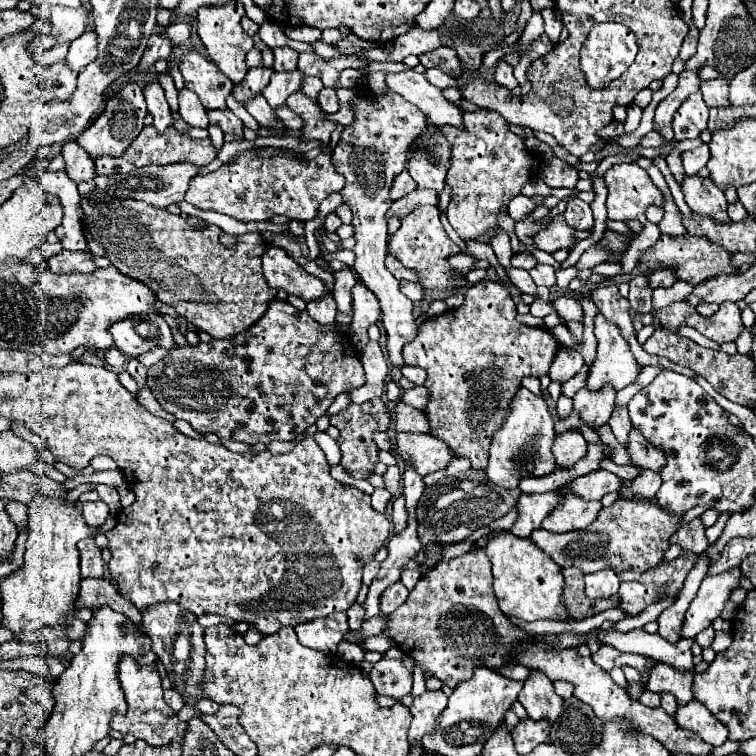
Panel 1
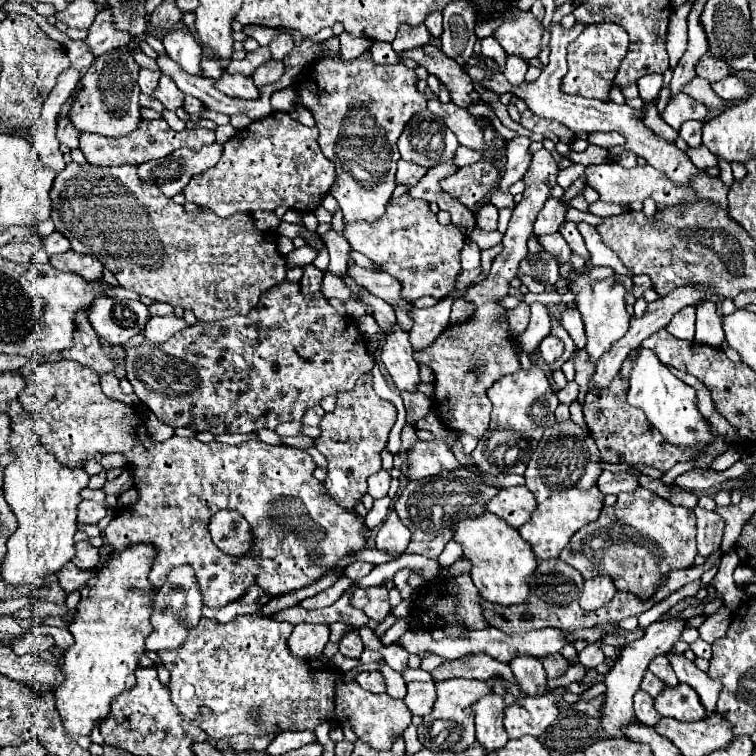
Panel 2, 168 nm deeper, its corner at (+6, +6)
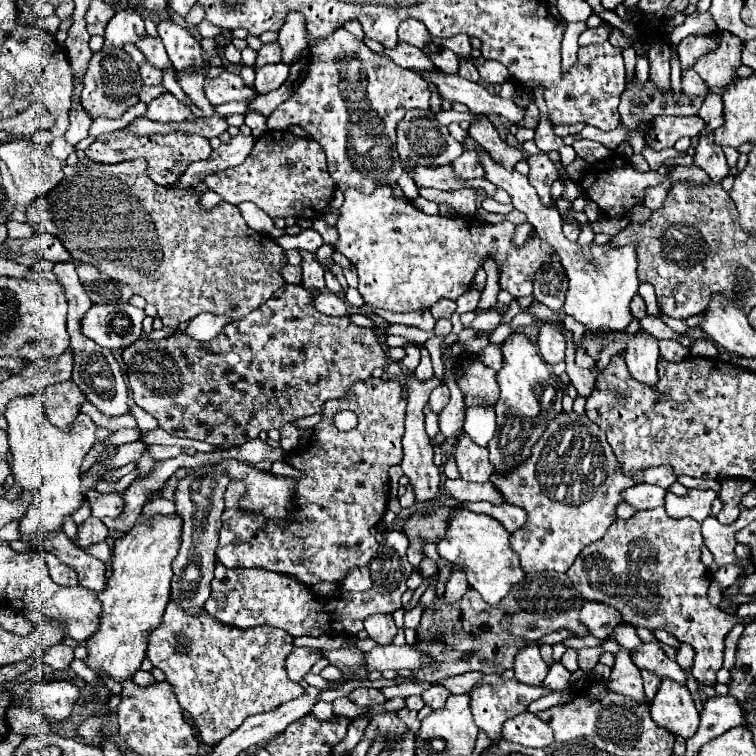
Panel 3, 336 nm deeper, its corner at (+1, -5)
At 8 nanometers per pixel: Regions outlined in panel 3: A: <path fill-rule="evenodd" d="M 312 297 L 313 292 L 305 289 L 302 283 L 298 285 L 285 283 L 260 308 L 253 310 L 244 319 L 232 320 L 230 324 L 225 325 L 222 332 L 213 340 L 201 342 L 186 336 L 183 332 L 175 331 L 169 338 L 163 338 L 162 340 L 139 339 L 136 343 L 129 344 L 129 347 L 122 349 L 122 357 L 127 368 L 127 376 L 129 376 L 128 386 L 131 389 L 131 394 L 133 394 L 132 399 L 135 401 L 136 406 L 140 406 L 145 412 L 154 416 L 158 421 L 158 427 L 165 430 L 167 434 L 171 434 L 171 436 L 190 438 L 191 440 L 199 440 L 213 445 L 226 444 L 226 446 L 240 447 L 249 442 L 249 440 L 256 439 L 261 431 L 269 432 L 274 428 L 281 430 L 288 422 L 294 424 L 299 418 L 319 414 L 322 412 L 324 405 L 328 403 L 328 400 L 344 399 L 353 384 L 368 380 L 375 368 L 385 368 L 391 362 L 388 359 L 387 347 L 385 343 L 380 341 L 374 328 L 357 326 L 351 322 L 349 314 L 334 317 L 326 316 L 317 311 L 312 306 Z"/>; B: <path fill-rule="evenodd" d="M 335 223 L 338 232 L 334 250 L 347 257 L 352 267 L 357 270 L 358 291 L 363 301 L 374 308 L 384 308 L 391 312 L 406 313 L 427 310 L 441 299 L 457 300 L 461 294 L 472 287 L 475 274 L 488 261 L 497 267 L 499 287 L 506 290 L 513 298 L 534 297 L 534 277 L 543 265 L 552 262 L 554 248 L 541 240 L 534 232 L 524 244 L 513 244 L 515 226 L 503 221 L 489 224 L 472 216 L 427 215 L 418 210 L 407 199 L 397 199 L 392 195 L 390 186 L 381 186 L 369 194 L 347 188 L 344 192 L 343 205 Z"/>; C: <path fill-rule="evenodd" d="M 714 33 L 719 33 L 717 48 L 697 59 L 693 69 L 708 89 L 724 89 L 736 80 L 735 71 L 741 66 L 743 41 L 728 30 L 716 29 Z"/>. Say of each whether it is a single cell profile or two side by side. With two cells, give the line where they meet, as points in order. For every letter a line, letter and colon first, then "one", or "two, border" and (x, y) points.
A: one
B: one
C: one

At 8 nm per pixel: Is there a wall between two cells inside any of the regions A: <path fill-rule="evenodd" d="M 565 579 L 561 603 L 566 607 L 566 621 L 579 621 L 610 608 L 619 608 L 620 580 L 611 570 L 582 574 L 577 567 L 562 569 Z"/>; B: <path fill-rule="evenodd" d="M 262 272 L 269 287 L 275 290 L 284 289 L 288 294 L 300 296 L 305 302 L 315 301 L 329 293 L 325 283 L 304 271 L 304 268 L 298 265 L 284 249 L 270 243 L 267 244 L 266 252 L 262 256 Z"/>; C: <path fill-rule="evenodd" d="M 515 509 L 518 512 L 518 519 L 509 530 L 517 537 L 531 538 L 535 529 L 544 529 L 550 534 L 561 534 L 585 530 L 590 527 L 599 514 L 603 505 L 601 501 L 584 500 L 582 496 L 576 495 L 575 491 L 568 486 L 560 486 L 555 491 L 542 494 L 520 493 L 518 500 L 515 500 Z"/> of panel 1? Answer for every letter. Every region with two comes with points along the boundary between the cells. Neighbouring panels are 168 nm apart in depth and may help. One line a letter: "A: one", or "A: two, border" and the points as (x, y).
A: two, border (585, 574), (584, 593), (589, 598), (595, 600), (616, 594)
B: one
C: two, border (557, 491), (560, 498), (541, 521), (541, 527)

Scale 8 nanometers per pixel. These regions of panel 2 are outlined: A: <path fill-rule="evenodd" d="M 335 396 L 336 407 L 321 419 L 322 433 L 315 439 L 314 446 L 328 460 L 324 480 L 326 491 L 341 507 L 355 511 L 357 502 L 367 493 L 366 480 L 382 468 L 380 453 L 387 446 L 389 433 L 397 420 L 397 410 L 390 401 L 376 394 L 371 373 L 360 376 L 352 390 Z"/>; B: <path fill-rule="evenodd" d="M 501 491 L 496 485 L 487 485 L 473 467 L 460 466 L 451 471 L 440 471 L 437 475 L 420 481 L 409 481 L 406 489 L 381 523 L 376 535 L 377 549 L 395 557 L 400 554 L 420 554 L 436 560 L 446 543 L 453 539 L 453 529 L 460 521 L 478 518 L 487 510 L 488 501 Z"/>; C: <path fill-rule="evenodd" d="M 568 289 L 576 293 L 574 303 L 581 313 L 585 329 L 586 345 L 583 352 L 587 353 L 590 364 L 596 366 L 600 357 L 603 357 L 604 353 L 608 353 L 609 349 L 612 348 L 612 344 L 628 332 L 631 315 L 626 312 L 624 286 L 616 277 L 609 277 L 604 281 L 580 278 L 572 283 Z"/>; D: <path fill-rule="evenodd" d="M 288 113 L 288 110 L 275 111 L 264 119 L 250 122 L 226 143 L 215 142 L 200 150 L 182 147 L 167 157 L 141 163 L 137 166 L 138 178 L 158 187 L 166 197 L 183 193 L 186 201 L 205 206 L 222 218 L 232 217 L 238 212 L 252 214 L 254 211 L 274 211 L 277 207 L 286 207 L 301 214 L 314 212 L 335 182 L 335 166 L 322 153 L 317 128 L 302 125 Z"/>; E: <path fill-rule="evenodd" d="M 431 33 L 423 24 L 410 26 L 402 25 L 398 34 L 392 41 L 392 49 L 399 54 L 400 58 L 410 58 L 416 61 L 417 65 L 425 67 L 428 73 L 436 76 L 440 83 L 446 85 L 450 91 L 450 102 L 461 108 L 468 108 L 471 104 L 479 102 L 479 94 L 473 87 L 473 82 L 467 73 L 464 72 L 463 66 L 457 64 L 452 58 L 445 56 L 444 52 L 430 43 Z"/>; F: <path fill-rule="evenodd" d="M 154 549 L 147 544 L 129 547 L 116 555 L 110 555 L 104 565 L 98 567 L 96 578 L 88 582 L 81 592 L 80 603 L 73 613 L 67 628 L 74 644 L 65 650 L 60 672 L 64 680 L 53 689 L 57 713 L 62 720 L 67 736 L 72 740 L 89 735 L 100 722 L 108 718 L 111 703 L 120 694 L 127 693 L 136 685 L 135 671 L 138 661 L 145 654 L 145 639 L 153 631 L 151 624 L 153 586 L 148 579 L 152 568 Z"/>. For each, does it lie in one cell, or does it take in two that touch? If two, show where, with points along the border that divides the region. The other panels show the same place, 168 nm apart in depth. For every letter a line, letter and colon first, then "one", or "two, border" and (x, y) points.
A: one
B: two, border (394, 508), (396, 515), (410, 533), (405, 552)
C: one
D: two, border (223, 144), (217, 161), (212, 166), (197, 173), (183, 187), (183, 192)
E: two, border (429, 43), (413, 48), (398, 53)
F: one

